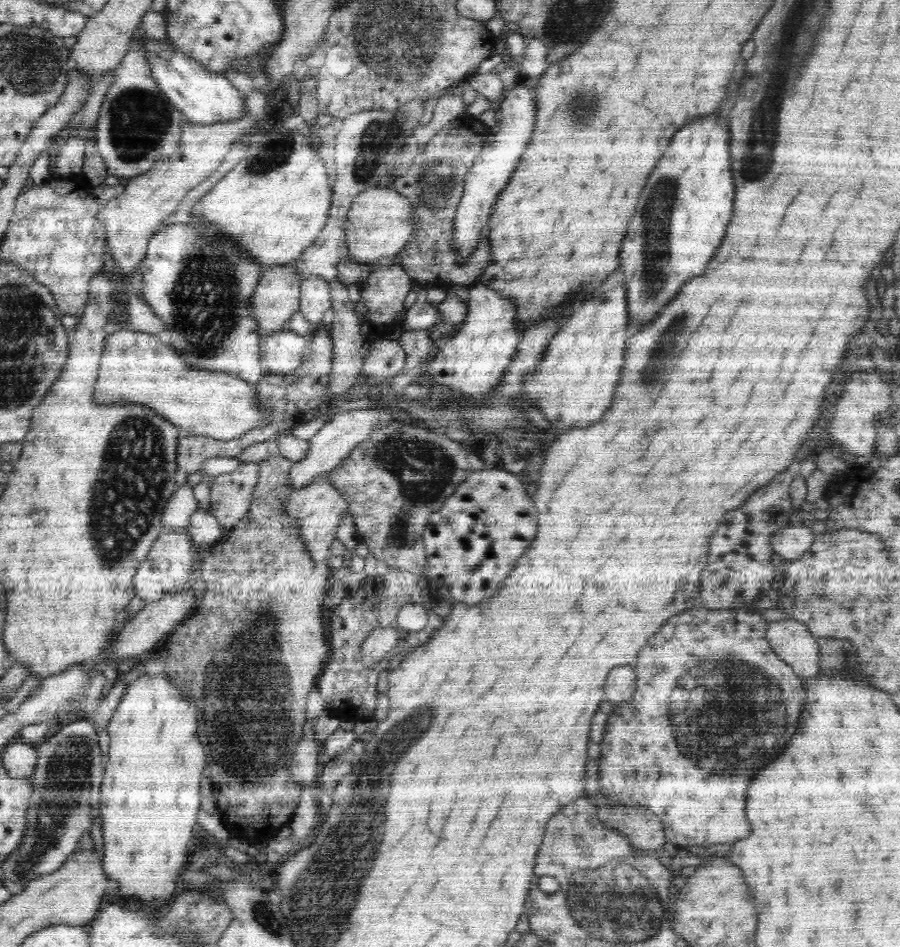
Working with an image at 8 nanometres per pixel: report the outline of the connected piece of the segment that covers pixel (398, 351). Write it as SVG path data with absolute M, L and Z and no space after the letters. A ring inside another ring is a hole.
M381 338L373 344L366 360L364 360L363 373L374 378L377 384L386 385L393 376L401 372L405 365L406 353L398 341Z

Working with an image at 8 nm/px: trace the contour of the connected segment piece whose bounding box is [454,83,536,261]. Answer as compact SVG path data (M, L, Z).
M516 83L507 88L502 100L499 102L499 117L495 125L489 128L487 142L483 145L482 153L476 158L471 170L466 174L463 197L457 207L456 218L454 218L454 249L460 253L460 259L464 261L469 257L475 246L482 238L481 232L489 230L488 222L494 202L498 200L499 194L504 190L516 170L526 144L530 142L534 122L536 122L536 101L534 101L534 90Z

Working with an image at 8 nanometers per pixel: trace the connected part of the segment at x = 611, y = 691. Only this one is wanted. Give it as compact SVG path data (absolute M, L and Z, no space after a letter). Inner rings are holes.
M618 666L616 670L610 670L606 684L604 684L604 692L606 692L606 700L614 702L615 705L630 702L632 696L636 694L637 672L635 666Z

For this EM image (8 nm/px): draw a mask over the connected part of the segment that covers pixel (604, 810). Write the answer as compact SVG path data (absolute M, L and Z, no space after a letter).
M602 806L597 810L600 822L611 830L621 832L632 848L643 852L662 850L665 843L665 832L662 822L654 818L644 808L612 808Z

